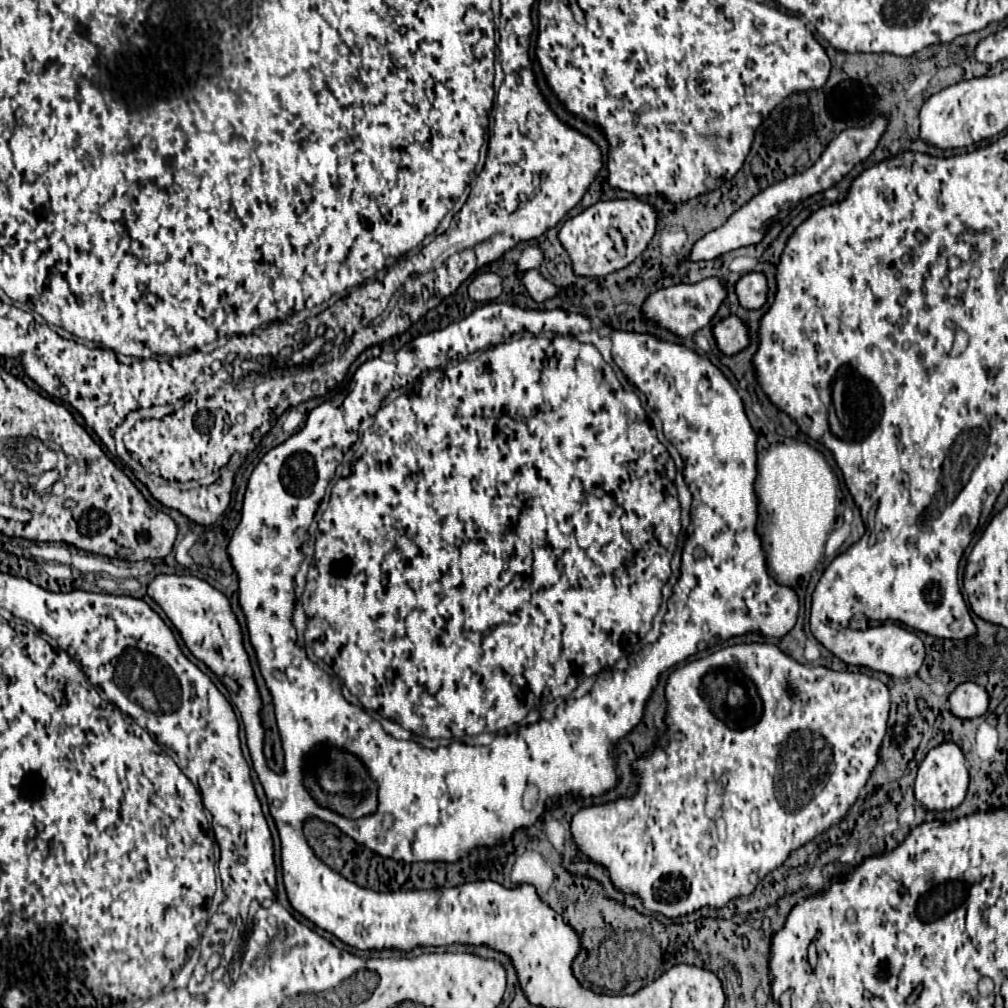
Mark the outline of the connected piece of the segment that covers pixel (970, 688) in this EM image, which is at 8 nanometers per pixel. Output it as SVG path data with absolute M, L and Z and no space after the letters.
M974 681L960 683L950 695L950 711L962 719L974 719L984 715L988 711L988 703L988 691Z

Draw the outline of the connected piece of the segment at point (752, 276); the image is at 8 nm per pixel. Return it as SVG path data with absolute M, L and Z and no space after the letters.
M746 273L736 283L740 305L746 309L760 309L768 299L768 283L762 273Z

